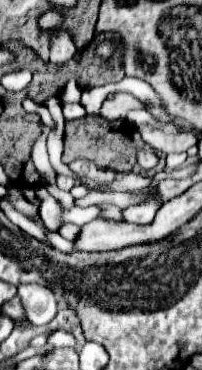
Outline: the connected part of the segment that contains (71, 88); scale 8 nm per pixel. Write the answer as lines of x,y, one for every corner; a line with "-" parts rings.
71,79
65,86
65,93
61,100
62,103
79,103
82,91
76,86
76,81

